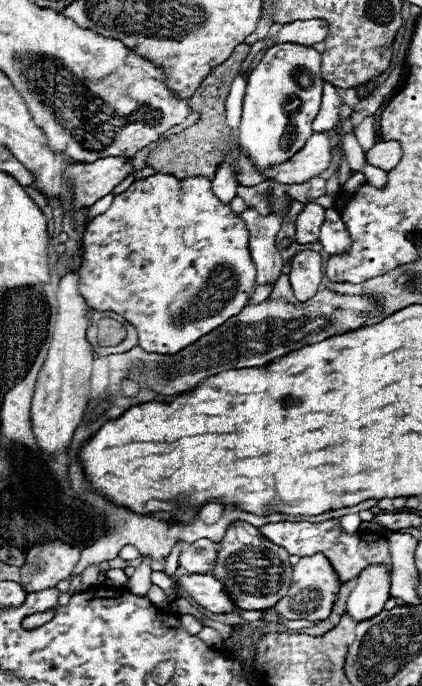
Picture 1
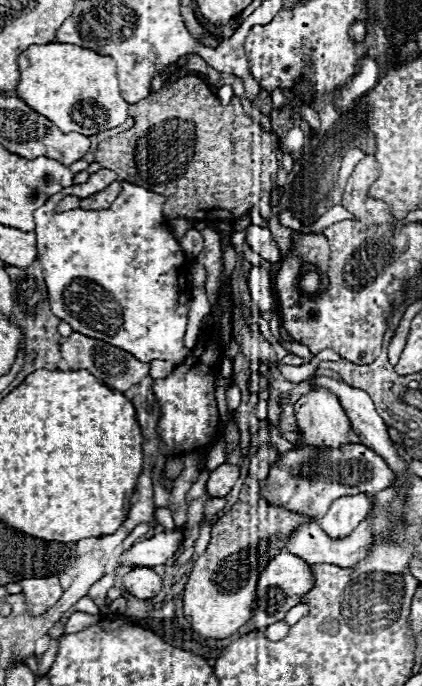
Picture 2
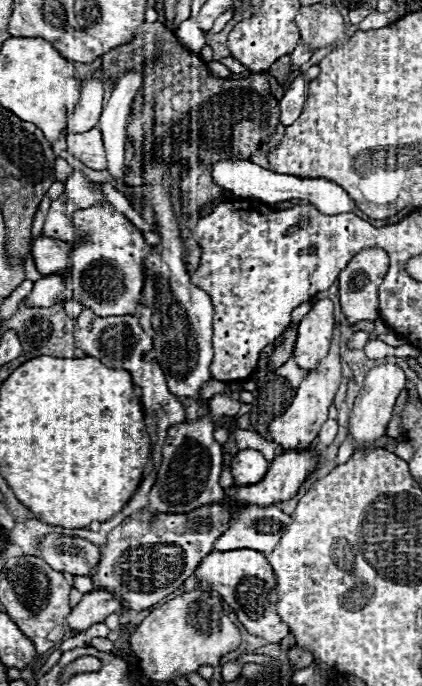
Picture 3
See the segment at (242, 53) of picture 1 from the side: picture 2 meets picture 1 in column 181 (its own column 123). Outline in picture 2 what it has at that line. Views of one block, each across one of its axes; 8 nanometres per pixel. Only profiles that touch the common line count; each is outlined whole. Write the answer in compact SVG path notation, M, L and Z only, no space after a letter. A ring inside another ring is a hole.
M184 76L176 82L164 84L158 92L148 94L140 102L130 106L130 114L136 124L114 138L100 142L94 158L104 168L114 170L120 180L144 186L164 196L166 218L198 218L198 212L230 210L232 220L238 220L252 206L262 208L262 216L270 220L270 194L274 188L274 176L278 172L278 136L262 130L252 118L242 112L240 98L232 98L228 106L222 106L210 86L198 76Z

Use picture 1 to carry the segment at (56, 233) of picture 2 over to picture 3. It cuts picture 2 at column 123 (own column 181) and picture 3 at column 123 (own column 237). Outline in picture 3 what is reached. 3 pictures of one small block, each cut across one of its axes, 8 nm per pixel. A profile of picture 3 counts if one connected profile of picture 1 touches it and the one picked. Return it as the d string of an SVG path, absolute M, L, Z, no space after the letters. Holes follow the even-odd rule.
M108 202L76 210L70 220L76 226L78 240L72 242L68 276L48 274L36 280L32 292L28 294L28 306L48 308L66 302L68 298L74 298L84 308L92 310L96 316L102 318L120 314L136 316L136 308L140 306L140 294L146 280L144 262L152 252L152 246L144 242L142 232L124 214Z

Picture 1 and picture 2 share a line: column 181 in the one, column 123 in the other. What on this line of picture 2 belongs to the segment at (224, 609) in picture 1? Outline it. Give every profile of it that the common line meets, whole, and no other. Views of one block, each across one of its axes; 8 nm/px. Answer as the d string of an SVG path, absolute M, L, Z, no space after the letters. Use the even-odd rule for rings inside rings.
M142 566L122 576L122 588L136 598L148 600L148 598L154 598L164 588L164 582L162 582L162 576L158 576L152 568Z

